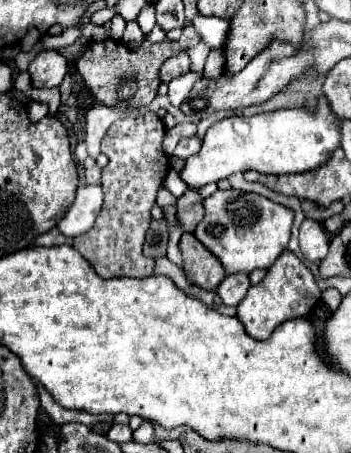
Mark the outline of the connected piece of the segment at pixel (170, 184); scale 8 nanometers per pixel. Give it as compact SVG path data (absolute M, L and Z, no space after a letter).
M170 170L163 181L163 185L167 188L177 199L180 198L188 189L187 184L174 171Z

